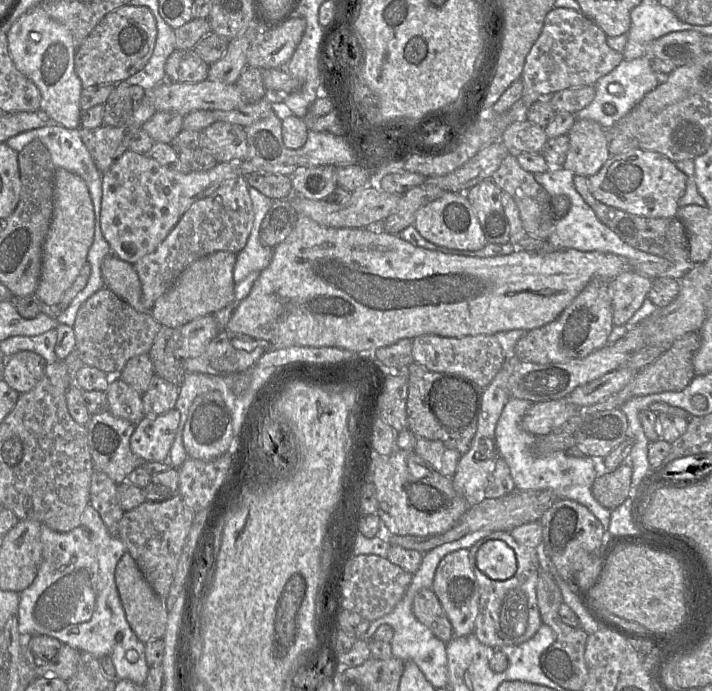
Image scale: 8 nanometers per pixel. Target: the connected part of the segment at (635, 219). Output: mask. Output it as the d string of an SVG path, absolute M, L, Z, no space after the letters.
M575 175L573 182L577 192L591 207L599 221L615 232L623 242L637 250L663 257L671 262L690 261L688 233L679 218L646 218L627 213L596 200L590 191L588 177Z

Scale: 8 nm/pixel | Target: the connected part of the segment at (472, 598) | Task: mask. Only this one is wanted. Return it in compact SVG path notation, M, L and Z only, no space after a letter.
M469 550L451 552L439 562L431 589L451 623L454 635L461 637L472 634L478 614L479 585L470 565Z

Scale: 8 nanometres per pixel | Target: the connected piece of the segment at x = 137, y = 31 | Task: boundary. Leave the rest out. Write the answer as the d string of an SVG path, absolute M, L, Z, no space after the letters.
M127 4L107 13L75 51L74 70L83 89L103 84L116 85L142 70L152 56L156 38L156 20L147 7Z

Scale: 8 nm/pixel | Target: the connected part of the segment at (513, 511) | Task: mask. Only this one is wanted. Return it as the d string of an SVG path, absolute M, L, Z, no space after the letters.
M515 489L507 495L495 499L483 499L480 503L470 506L460 520L444 533L432 536L400 536L394 534L385 536L390 545L426 553L435 547L456 541L467 534L479 530L510 532L518 526L540 521L544 512L557 500L558 497L552 490L523 491Z

